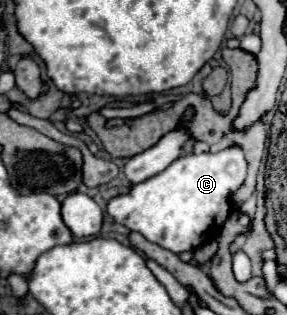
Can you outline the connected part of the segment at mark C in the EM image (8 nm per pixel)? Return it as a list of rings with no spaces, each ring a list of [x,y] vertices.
[[[229,146],[217,154],[187,154],[153,178],[131,186],[129,194],[115,196],[109,202],[107,212],[115,222],[143,234],[149,242],[181,254],[185,250],[195,250],[217,236],[225,220],[231,216],[231,194],[245,182],[245,174],[245,154],[239,146]]]

